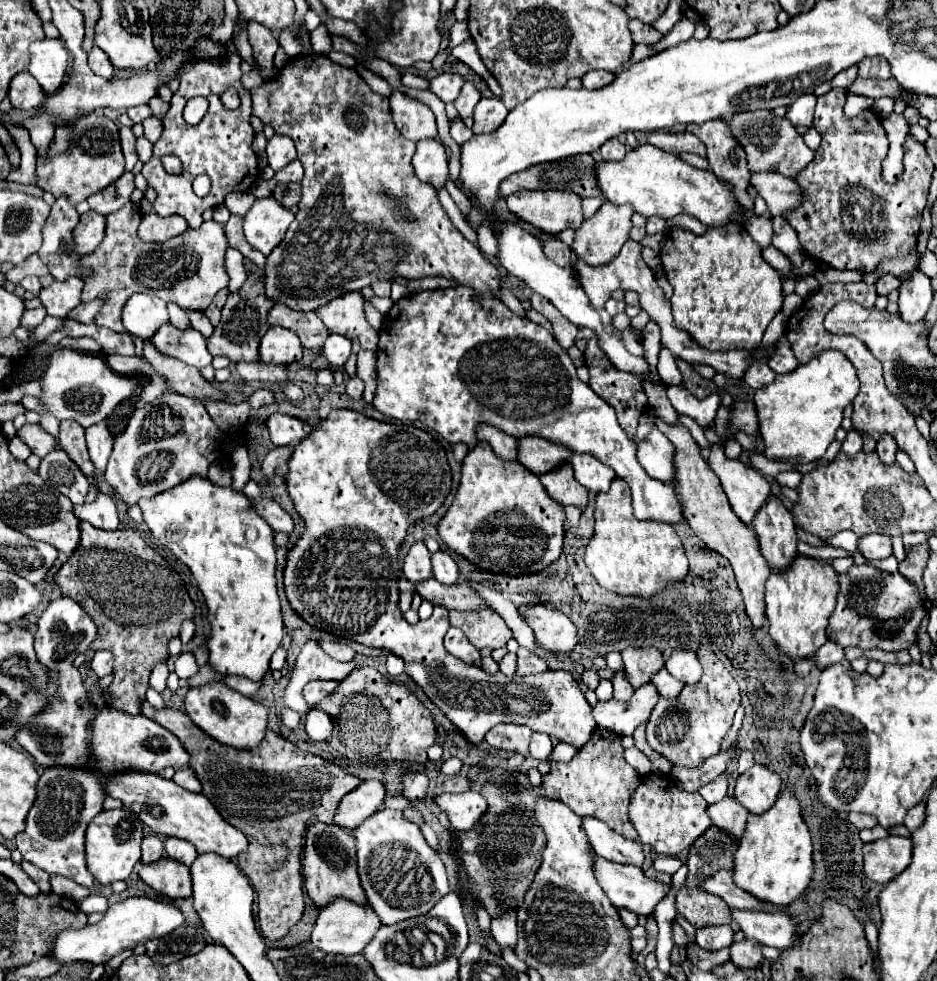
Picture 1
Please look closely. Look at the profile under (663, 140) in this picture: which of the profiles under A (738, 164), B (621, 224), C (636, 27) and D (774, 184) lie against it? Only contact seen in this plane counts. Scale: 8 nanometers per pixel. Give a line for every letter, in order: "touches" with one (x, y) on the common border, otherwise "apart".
A: touches (700, 140)
B: apart
C: apart
D: apart

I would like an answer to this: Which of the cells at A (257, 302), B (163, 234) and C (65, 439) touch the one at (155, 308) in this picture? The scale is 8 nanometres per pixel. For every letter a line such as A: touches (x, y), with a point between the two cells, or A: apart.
A: apart
B: apart
C: apart

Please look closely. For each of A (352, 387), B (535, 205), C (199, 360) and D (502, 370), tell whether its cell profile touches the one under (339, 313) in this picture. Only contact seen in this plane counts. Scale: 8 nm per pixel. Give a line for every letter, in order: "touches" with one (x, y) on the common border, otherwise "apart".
A: apart
B: apart
C: apart
D: touches (378, 340)

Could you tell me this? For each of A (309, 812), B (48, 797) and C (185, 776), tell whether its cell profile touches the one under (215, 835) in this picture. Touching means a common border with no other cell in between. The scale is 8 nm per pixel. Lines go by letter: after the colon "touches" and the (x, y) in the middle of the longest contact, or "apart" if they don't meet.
A: touches (228, 822)
B: touches (125, 771)
C: touches (183, 788)

